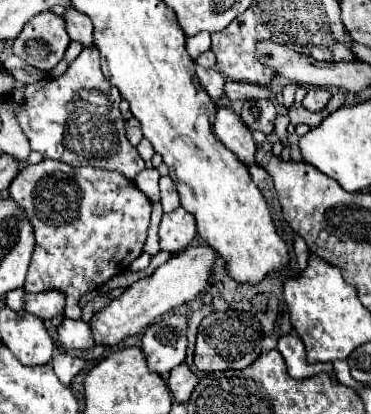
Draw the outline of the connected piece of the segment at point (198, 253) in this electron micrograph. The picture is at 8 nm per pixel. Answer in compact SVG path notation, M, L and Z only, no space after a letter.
M189 246L181 254L173 254L151 276L141 278L135 284L131 284L123 292L121 298L115 298L109 306L99 310L91 318L89 326L93 330L95 342L105 344L105 346L117 346L127 336L141 332L147 324L151 324L161 314L165 314L173 308L179 308L183 304L199 298L201 294L205 294L217 260L219 260L219 254L215 254L215 250L211 250L211 246Z

